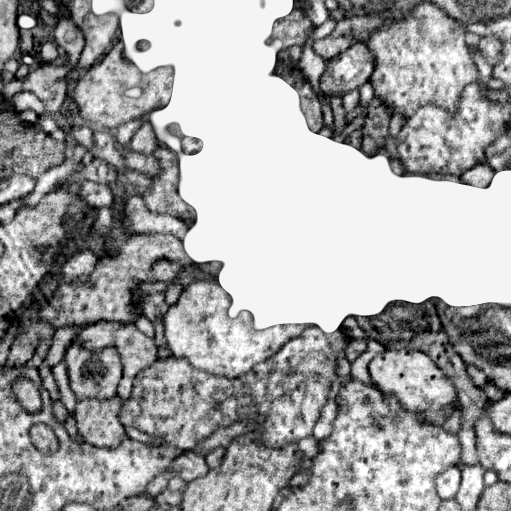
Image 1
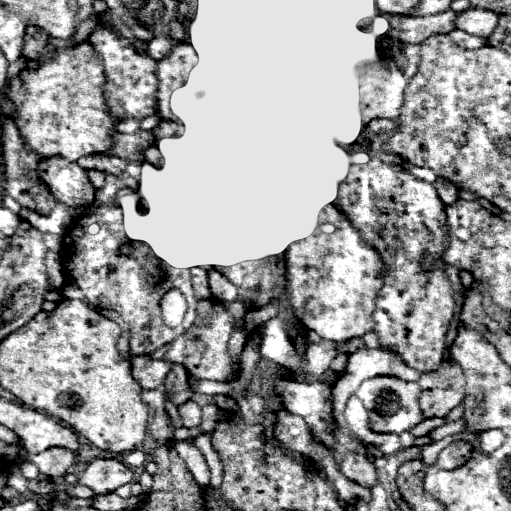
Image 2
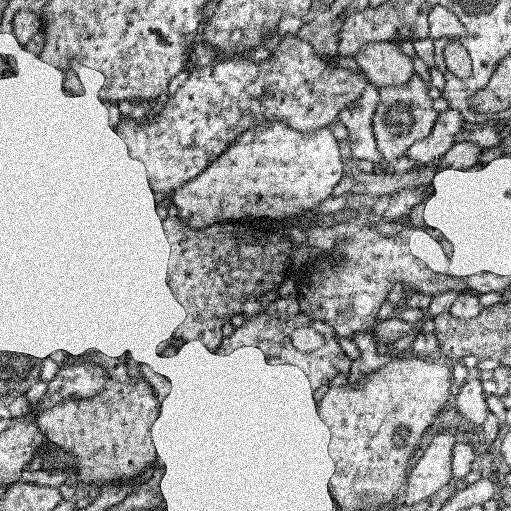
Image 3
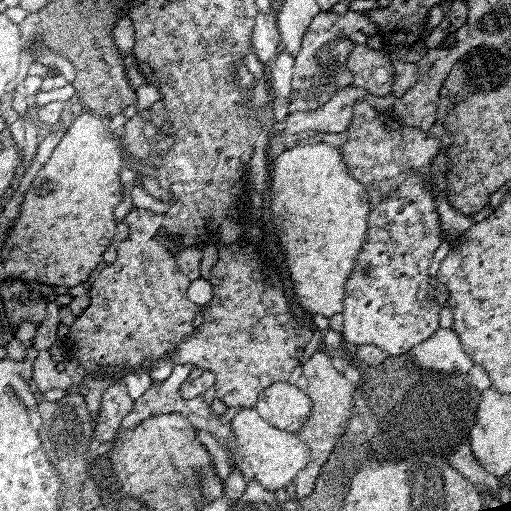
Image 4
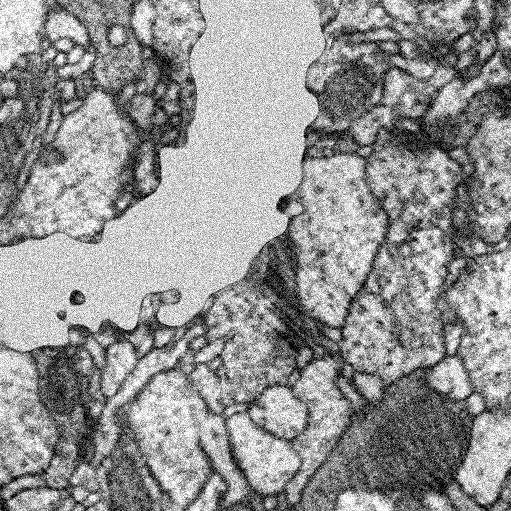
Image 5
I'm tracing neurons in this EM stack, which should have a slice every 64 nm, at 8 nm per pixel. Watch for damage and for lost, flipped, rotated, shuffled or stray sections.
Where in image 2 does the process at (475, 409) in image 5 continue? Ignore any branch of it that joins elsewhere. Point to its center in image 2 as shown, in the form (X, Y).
(412, 53)

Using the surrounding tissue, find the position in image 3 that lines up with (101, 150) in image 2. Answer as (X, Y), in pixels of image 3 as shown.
(150, 410)

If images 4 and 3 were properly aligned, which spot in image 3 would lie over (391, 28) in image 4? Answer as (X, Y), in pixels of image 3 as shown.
(409, 22)

